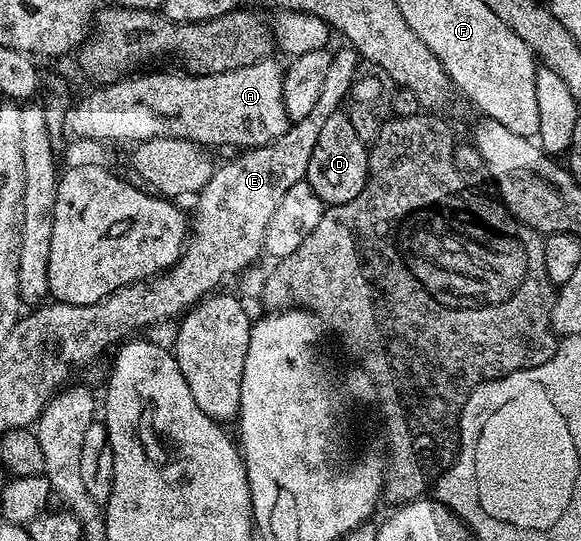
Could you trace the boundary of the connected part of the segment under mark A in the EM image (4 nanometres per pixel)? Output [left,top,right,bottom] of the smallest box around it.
[67,58,289,150]

